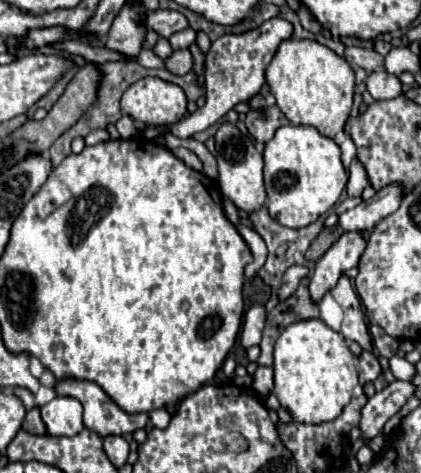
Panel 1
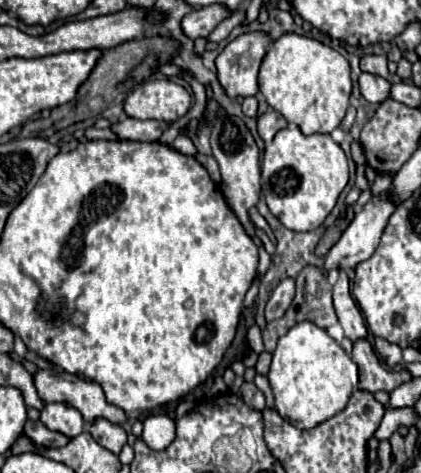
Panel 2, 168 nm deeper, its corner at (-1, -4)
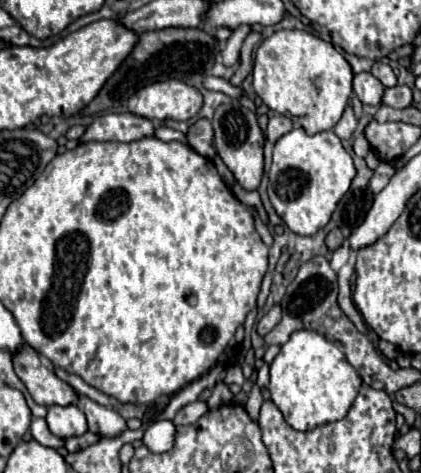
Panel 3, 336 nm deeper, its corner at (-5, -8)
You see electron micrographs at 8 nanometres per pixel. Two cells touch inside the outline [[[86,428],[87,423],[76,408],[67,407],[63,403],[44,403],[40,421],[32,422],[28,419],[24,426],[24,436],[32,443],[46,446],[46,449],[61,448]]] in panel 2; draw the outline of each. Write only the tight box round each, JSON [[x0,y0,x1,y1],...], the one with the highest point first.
[[40,403,87,438],[24,419,72,449]]

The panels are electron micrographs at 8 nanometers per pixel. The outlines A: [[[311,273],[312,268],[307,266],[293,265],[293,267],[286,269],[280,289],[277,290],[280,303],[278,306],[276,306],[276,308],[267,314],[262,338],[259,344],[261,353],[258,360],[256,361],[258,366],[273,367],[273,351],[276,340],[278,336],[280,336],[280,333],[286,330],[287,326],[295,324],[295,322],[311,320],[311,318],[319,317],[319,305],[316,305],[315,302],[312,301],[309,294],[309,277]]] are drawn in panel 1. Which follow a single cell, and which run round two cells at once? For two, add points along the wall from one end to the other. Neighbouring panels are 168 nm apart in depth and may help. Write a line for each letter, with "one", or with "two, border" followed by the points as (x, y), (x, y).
A: two, border (308, 277), (305, 277), (289, 296), (280, 301)

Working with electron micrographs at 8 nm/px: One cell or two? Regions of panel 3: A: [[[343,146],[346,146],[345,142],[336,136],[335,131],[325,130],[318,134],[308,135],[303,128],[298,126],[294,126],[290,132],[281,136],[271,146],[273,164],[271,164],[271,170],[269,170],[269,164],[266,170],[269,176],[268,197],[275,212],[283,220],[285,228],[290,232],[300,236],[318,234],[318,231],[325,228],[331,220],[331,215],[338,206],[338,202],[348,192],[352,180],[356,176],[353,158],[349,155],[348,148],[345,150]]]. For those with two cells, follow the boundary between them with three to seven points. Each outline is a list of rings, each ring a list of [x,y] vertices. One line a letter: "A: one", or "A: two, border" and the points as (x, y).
A: one

